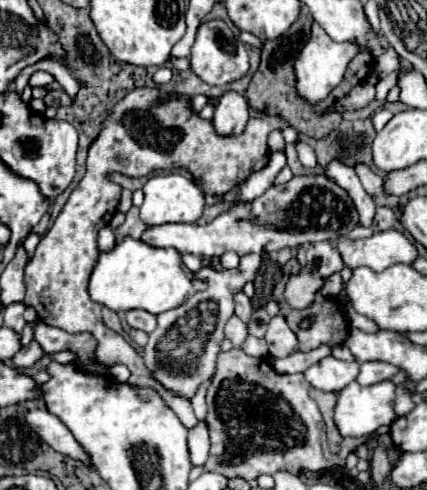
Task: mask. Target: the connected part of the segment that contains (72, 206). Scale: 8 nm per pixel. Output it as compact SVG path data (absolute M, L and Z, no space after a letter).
M134 88L132 92L128 92L122 100L118 100L110 112L104 118L104 126L98 134L98 138L92 142L90 150L88 150L88 158L86 158L86 174L80 180L80 184L74 188L74 192L70 194L66 206L62 208L62 212L58 214L58 218L54 220L52 228L46 232L46 236L42 236L32 260L26 264L26 306L34 306L38 312L38 318L44 324L62 328L66 332L92 332L98 340L98 350L96 350L96 360L100 366L110 368L114 364L124 364L130 368L132 376L128 380L128 384L150 384L150 388L154 388L156 392L162 392L162 398L166 400L166 404L172 408L172 412L182 420L182 424L186 428L192 428L198 420L194 416L194 410L190 406L190 400L176 394L174 390L164 388L156 378L150 378L152 372L146 368L142 356L136 352L136 348L132 344L128 344L118 332L110 330L108 326L104 326L102 322L102 306L98 302L90 300L88 294L88 280L90 280L90 272L94 270L94 264L98 262L98 230L108 226L108 222L112 220L112 216L118 210L118 202L120 202L120 186L112 184L108 180L110 172L120 172L124 176L148 176L154 170L172 170L172 168L186 168L192 178L194 184L200 188L202 194L214 194L214 196L224 196L232 186L244 182L252 172L256 172L260 166L264 168L268 164L268 144L266 144L266 136L270 130L274 128L286 128L288 122L280 116L262 116L262 118L250 118L244 132L238 136L220 136L214 130L212 120L204 120L198 116L198 112L192 110L190 100L186 100L182 94L176 92L162 92L160 88Z

